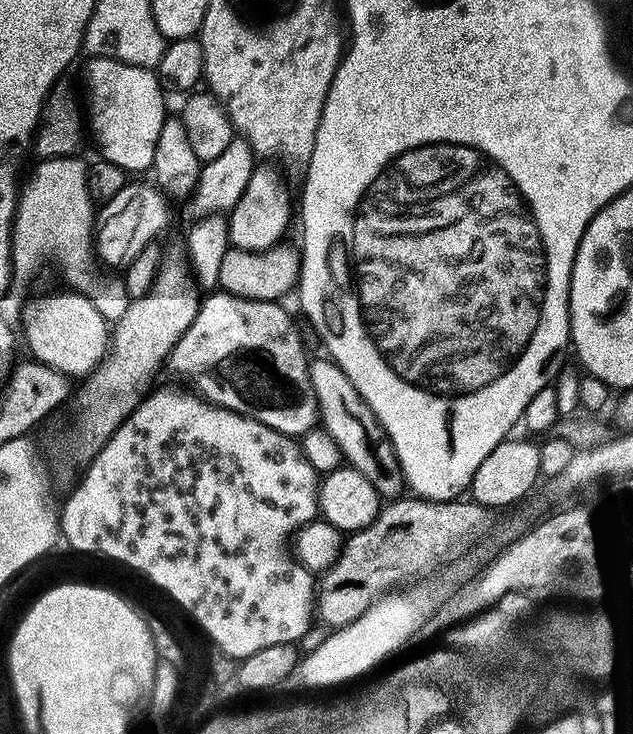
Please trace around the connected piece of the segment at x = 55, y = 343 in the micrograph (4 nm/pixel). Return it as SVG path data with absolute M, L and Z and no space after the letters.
M63 290L53 296L29 299L22 312L22 333L28 342L31 359L45 364L69 378L87 377L108 354L110 322L98 314L98 306L75 290Z

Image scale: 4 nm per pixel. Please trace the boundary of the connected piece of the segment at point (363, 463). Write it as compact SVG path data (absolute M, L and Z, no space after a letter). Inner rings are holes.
M313 359L308 365L312 389L320 404L319 423L330 434L330 438L334 438L347 467L358 470L358 474L365 476L381 497L399 497L403 493L400 491L405 491L406 488L404 475L400 473L400 463L383 426L335 360L323 359Z

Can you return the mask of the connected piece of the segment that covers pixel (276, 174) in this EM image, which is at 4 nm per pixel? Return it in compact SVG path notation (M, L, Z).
M276 166L264 167L268 168L253 167L250 182L246 182L246 190L242 190L242 198L238 198L227 217L229 238L233 248L251 252L270 250L285 239L284 231L288 228L288 222L291 218L293 221L294 200L288 197L288 188L284 185L285 177L281 169Z

